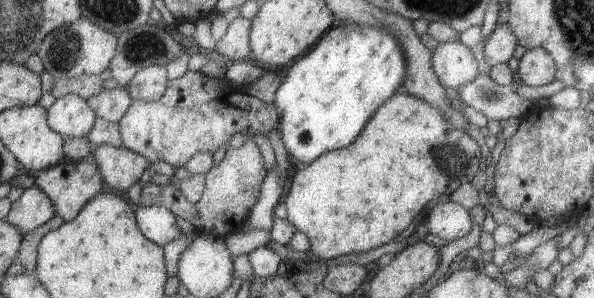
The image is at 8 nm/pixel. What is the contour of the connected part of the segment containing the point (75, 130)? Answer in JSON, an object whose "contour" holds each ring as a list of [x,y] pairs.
{"contour":[[[74,93],[60,95],[46,109],[48,128],[64,138],[84,137],[92,128],[95,114],[85,99]]]}

